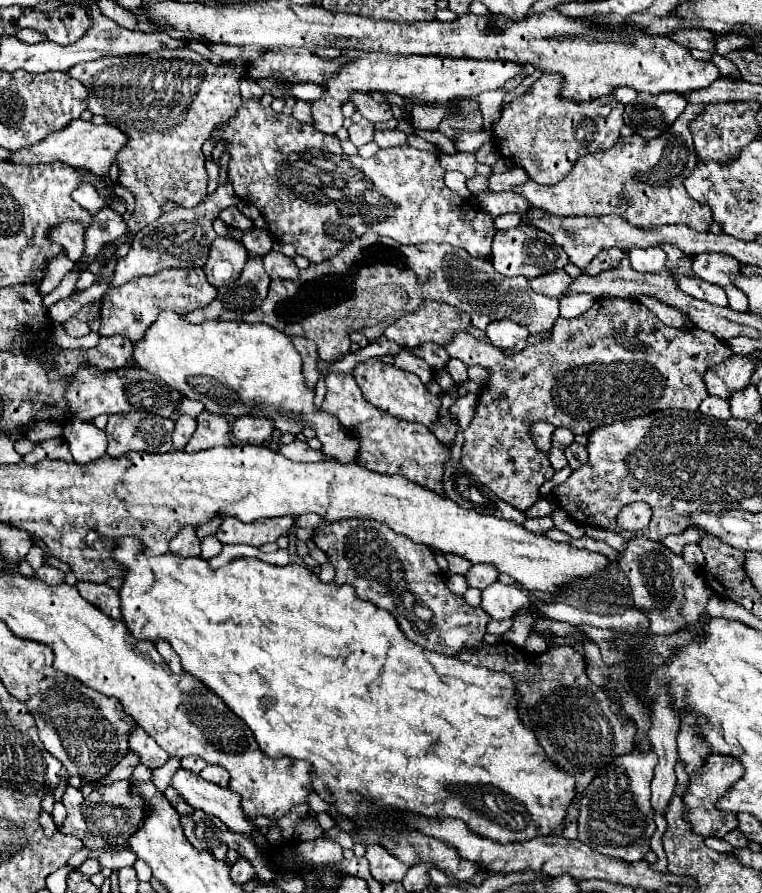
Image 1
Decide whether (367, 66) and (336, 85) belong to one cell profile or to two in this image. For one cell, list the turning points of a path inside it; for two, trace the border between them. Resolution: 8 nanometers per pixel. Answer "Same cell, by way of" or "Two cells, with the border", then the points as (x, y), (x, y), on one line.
Same cell, by way of (349, 78)

